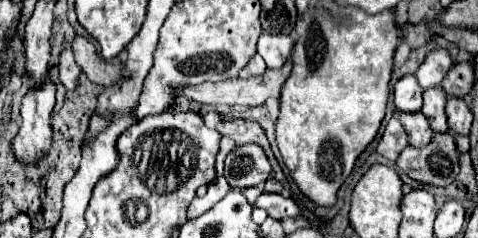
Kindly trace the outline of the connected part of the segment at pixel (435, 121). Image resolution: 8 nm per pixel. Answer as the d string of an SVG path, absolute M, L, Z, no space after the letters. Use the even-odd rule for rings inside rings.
M440 86L424 90L424 104L422 104L420 112L428 118L430 128L434 132L448 132L446 114L444 114L446 100L448 100L448 96L446 96L446 92Z

